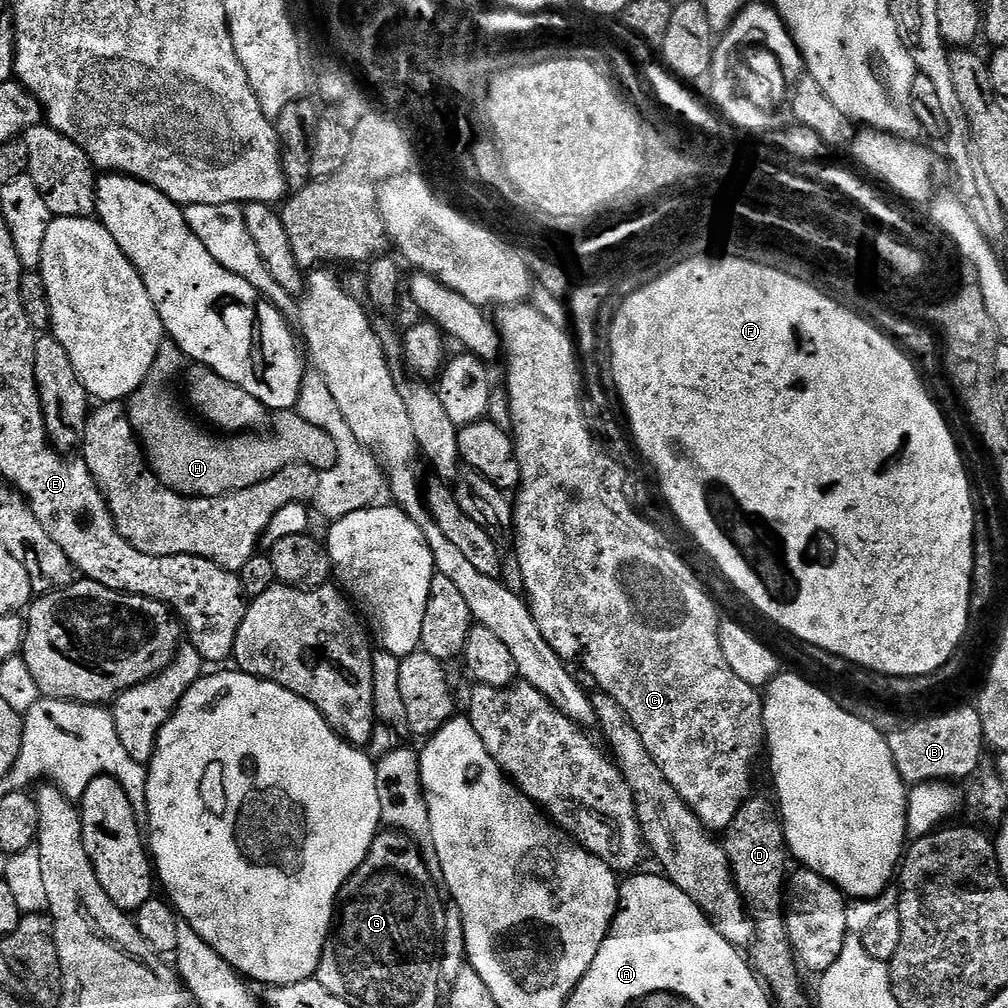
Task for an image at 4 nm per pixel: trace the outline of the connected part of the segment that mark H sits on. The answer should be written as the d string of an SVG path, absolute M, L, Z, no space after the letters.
M165 338L160 343L160 349L154 358L154 366L150 366L150 374L146 374L140 389L126 401L130 426L136 431L136 439L140 441L149 468L162 482L162 486L174 490L179 496L213 500L219 496L228 496L231 492L246 490L250 486L258 486L258 482L266 482L270 478L274 478L282 470L289 468L291 464L305 464L322 473L329 472L338 462L338 446L334 442L334 438L330 438L330 434L326 434L326 430L312 425L311 422L306 422L306 418L302 418L300 413L295 410L275 413L274 419L271 421L271 424L273 423L272 433L269 436L260 436L264 434L257 434L255 431L217 434L215 431L209 430L203 423L193 419L182 400L182 405L180 405L180 400L176 397L175 390L172 389L172 380L178 379L179 376L181 379L185 368L186 357L183 350L173 340Z

